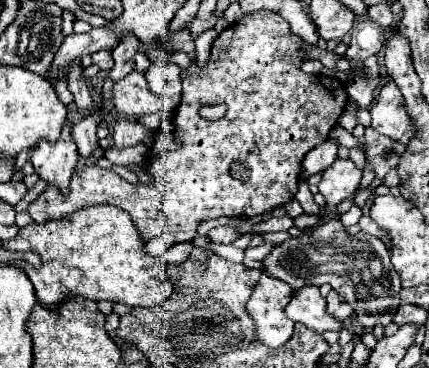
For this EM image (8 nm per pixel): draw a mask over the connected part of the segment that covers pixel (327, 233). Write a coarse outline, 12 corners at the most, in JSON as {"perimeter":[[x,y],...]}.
{"perimeter":[[337,218],[275,246],[267,274],[329,284],[359,324],[401,302],[385,244]]}

